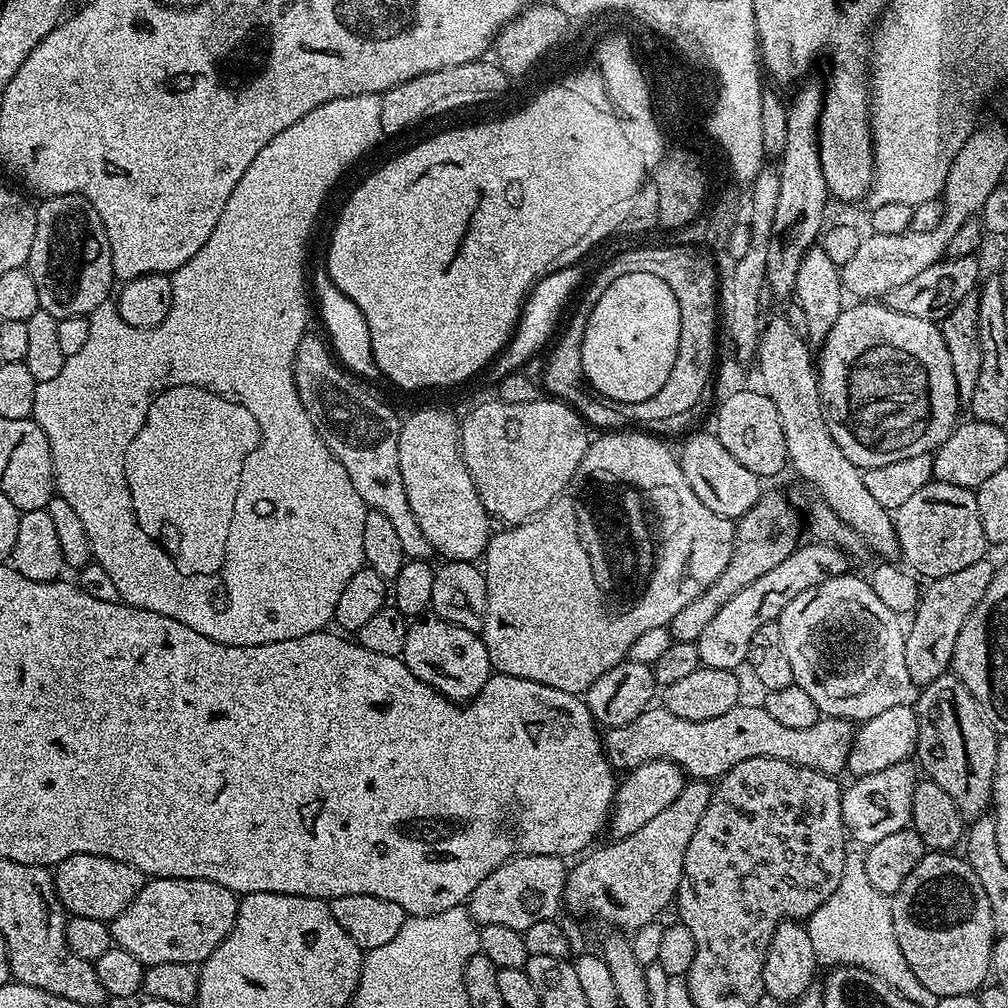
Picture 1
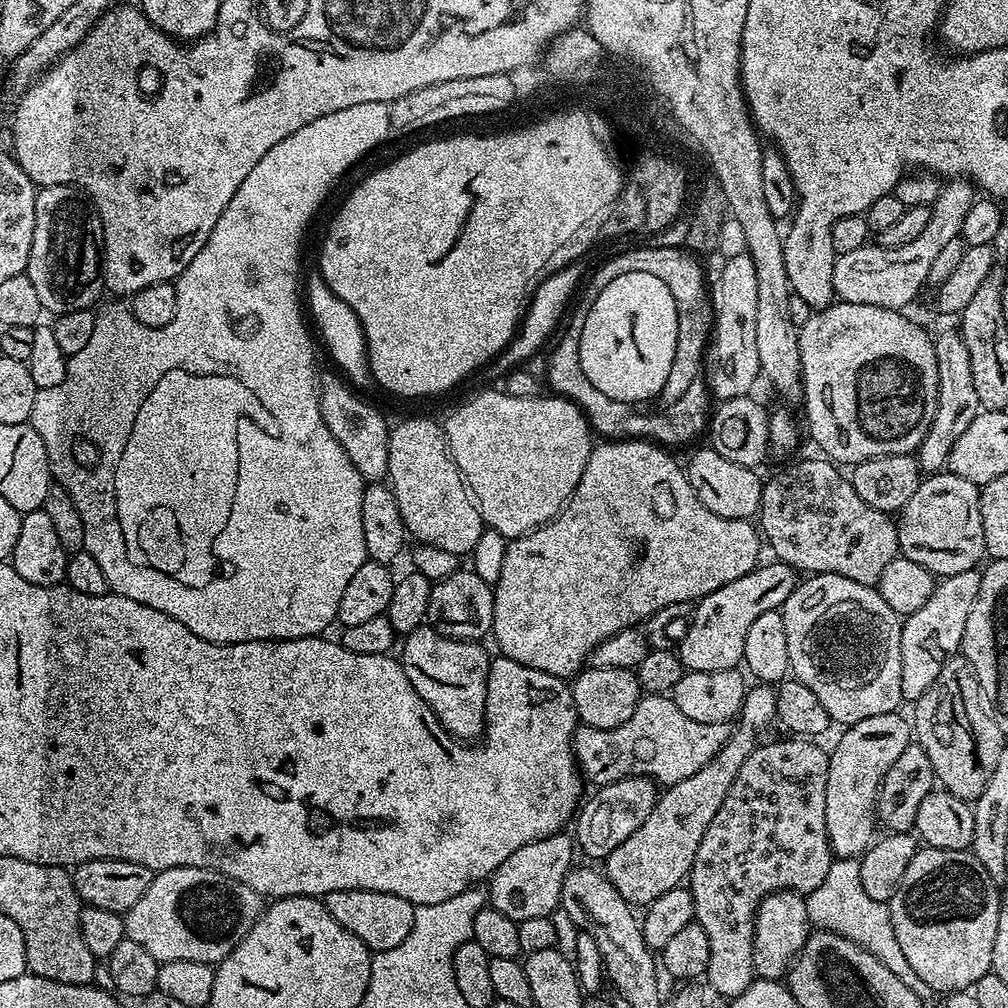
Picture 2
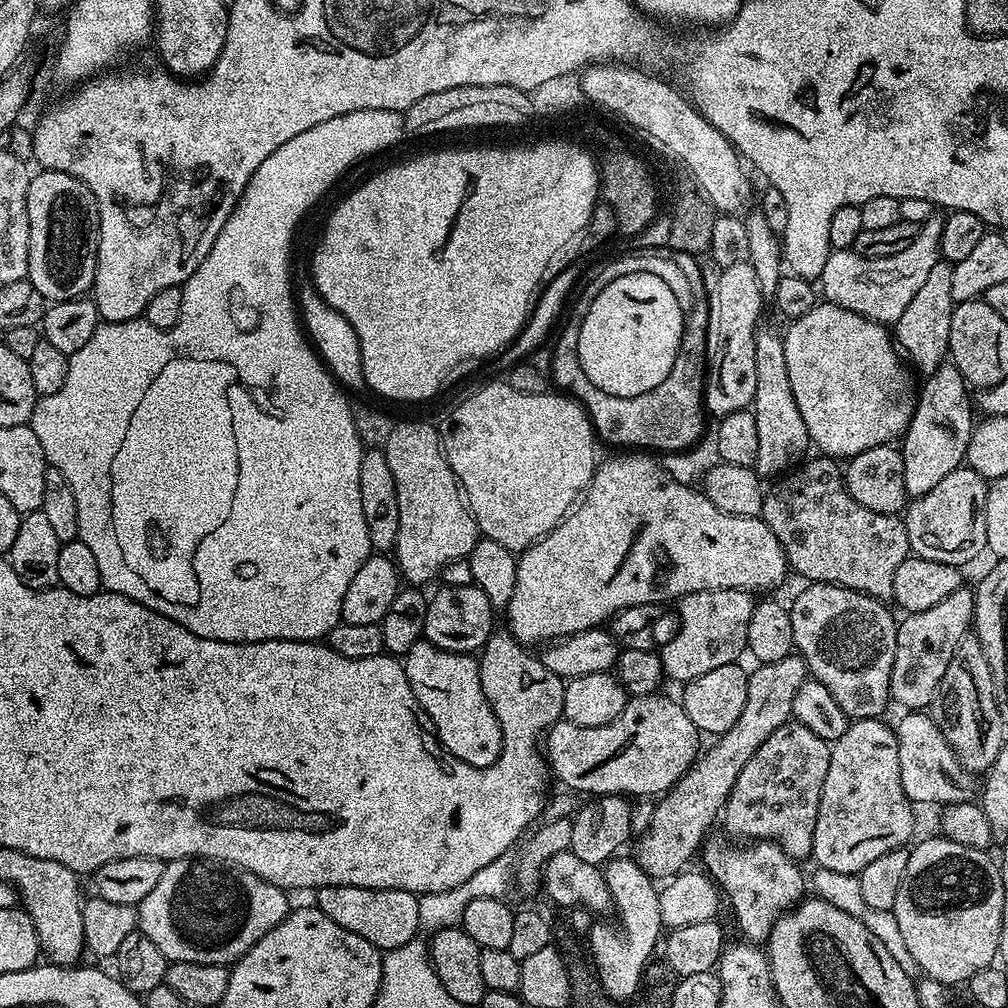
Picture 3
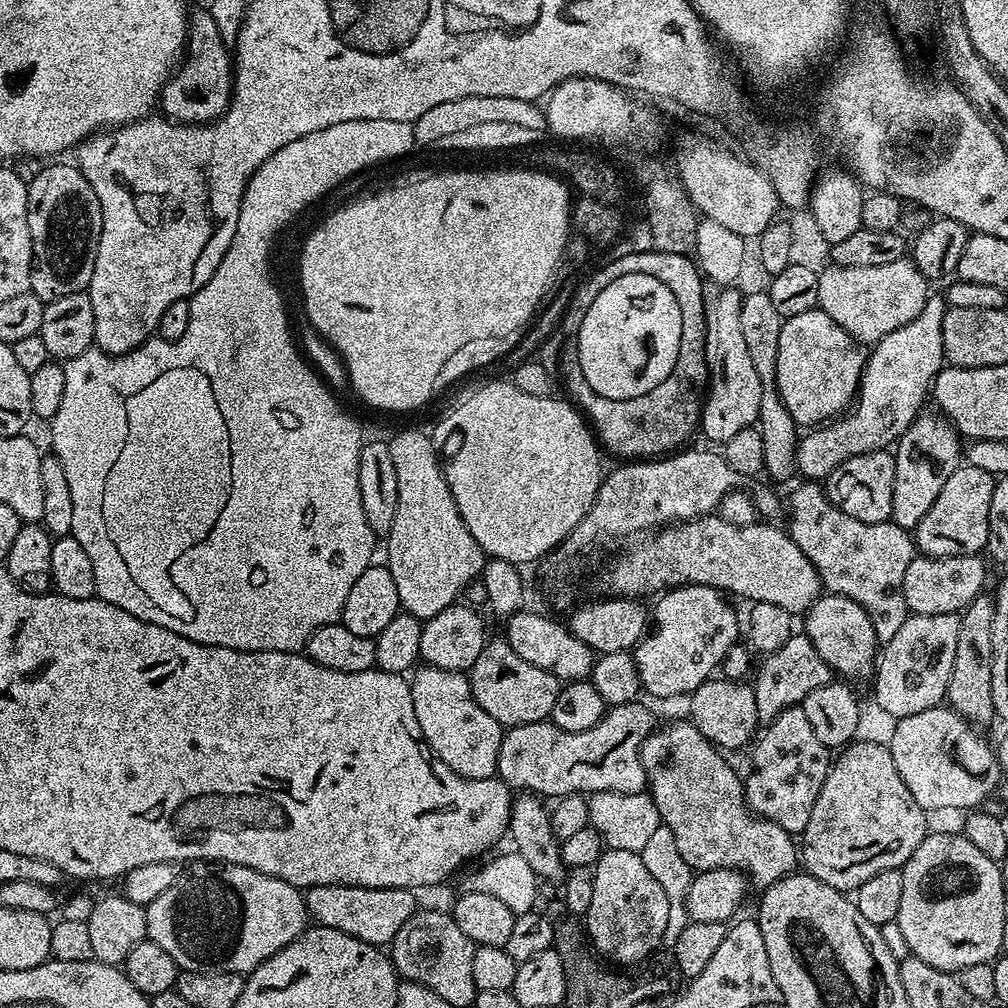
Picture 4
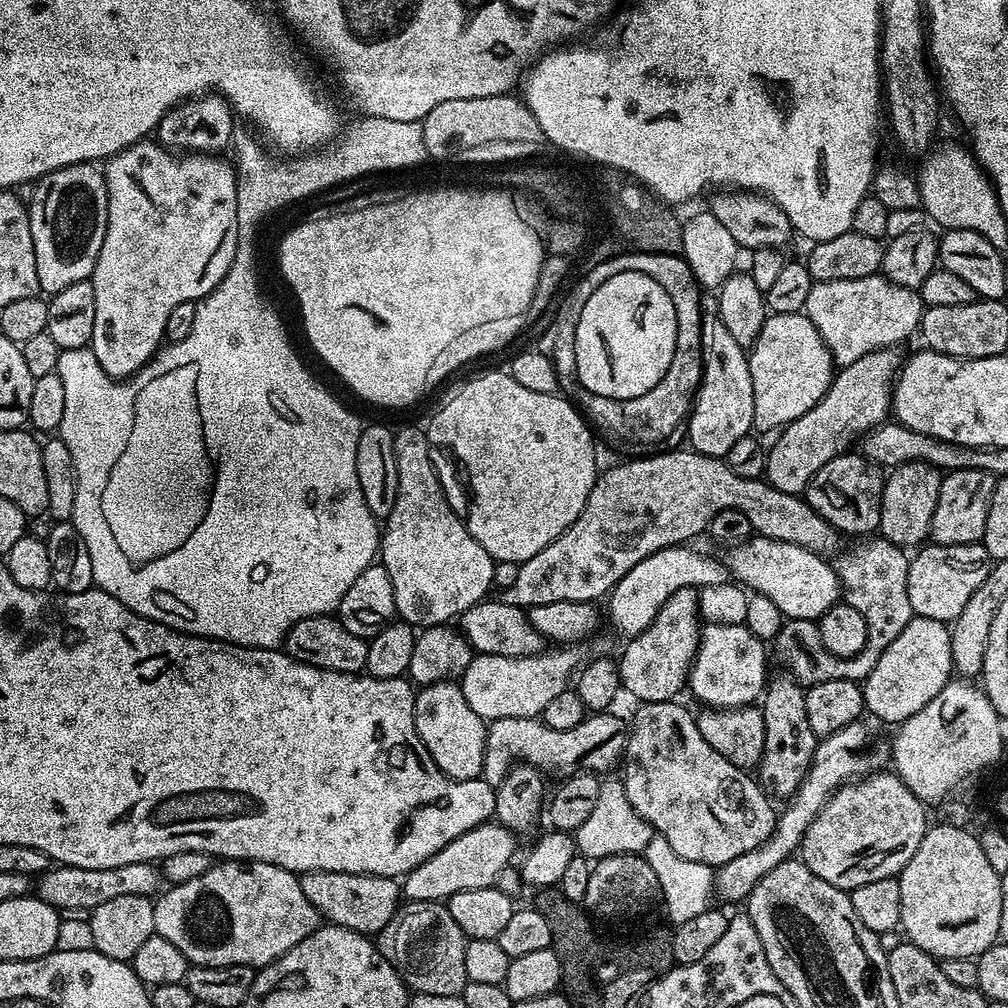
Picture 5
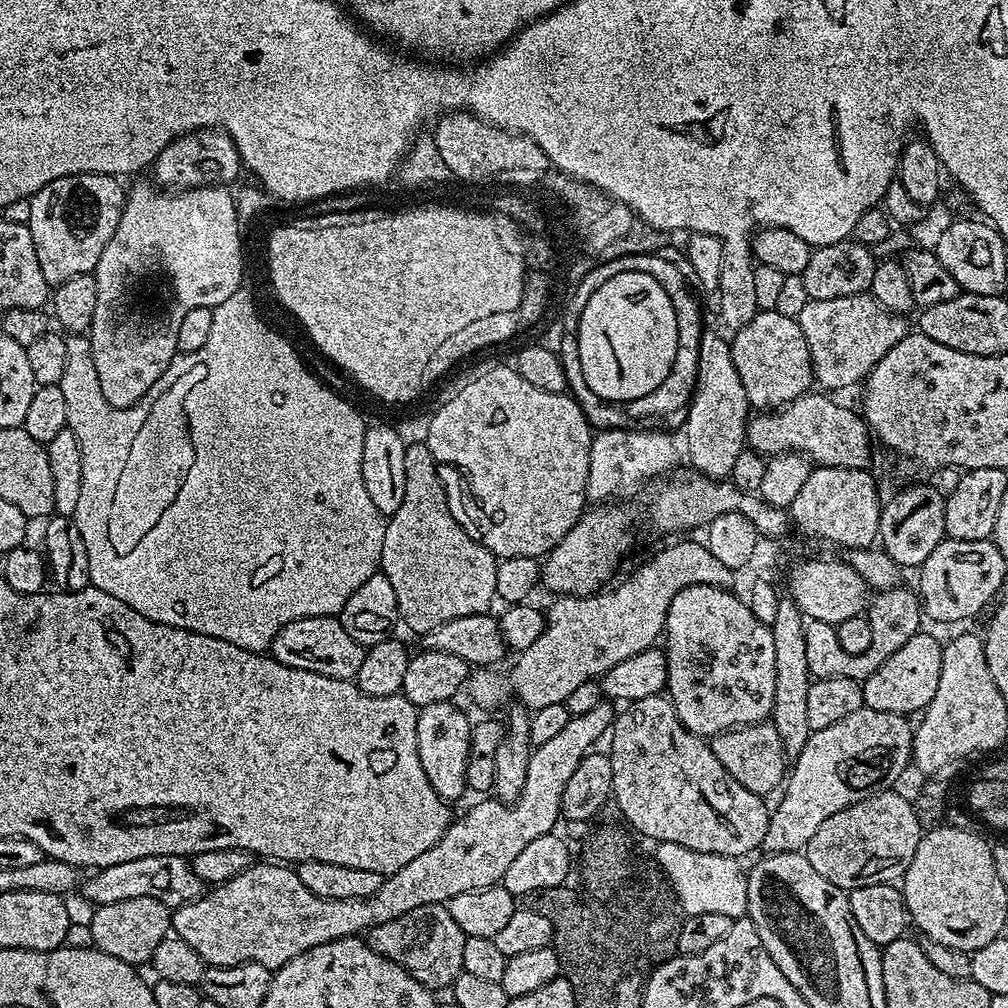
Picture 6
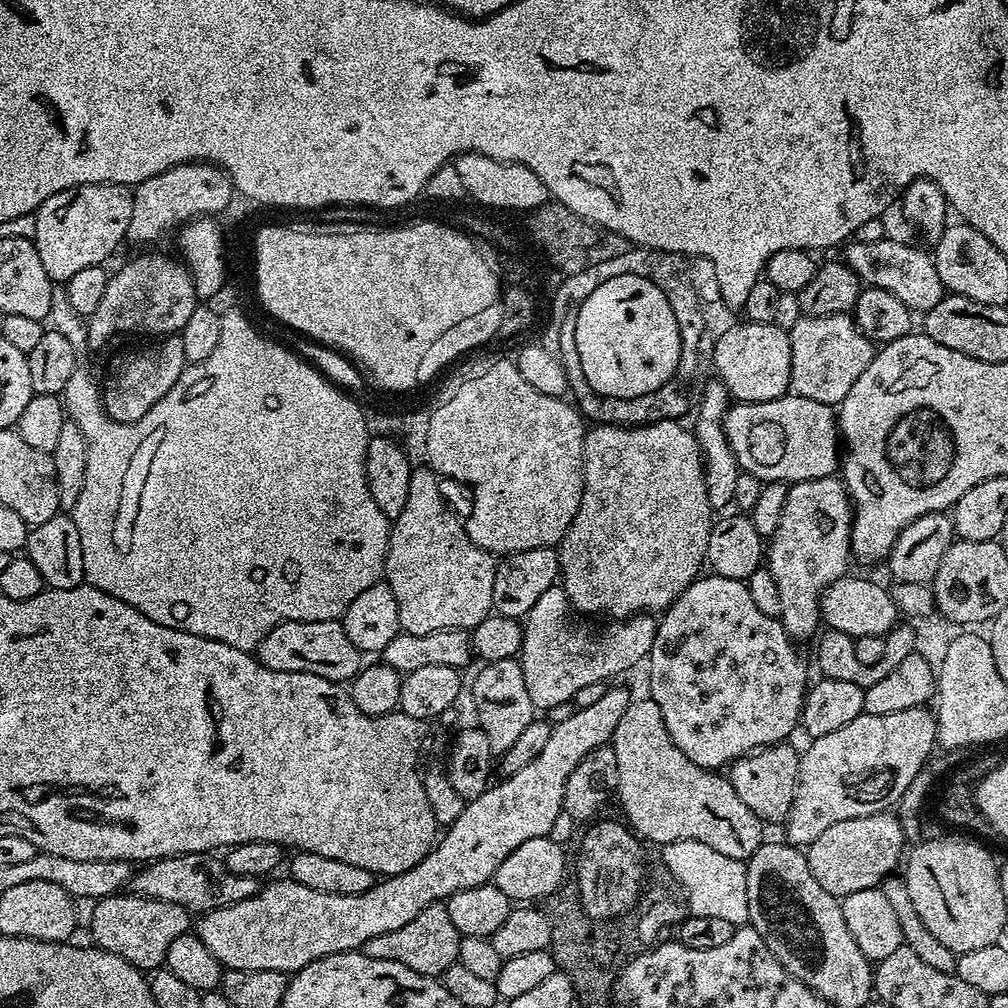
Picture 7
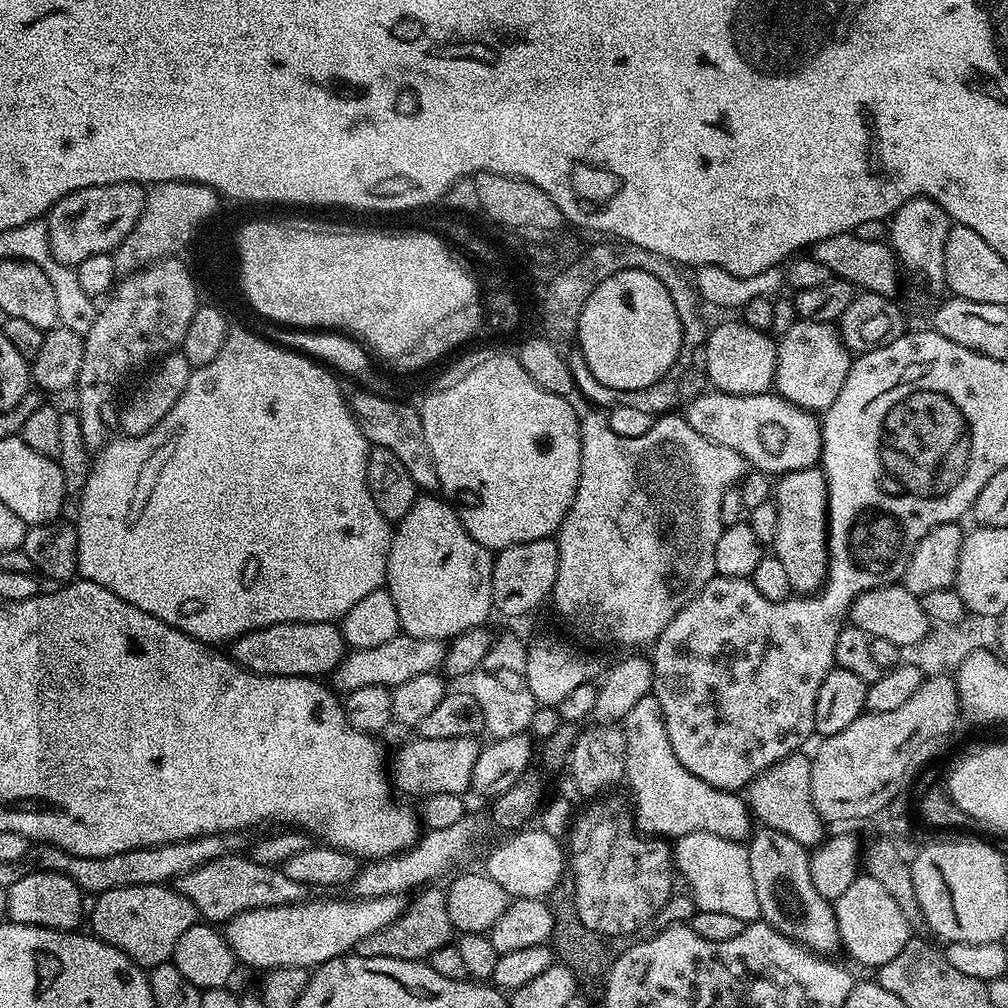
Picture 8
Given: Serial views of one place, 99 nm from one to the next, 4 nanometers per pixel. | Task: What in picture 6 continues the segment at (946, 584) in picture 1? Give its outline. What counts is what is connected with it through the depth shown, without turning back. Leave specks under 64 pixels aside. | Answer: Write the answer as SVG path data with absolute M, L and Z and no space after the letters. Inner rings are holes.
M926 630L918 631L916 636L895 650L880 669L863 681L864 707L901 714L923 713L938 690L943 653L941 641L936 641Z

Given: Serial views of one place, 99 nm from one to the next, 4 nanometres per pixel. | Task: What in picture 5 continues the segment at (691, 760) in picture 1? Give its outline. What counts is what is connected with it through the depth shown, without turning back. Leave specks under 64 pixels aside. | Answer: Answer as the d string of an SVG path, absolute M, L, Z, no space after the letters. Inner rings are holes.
M605 710L599 714L589 715L581 724L574 726L574 730L554 730L540 718L502 718L491 721L488 724L488 746L484 755L483 779L489 782L495 781L496 764L504 764L508 759L516 760L512 762L523 762L527 767L536 768L541 774L547 774L549 777L552 775L560 776L556 778L567 778L579 772L604 774L607 768L621 763L630 735L629 725L624 725L622 717L611 716L612 714L611 711Z

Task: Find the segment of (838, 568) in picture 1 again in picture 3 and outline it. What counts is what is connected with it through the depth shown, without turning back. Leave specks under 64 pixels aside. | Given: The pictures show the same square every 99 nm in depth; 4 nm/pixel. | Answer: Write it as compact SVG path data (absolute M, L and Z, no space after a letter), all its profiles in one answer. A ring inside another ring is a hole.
M743 588L702 590L680 597L680 629L659 649L665 677L687 682L702 678L717 666L739 661L740 651L743 653L748 646L750 614L754 614L756 605L753 593Z

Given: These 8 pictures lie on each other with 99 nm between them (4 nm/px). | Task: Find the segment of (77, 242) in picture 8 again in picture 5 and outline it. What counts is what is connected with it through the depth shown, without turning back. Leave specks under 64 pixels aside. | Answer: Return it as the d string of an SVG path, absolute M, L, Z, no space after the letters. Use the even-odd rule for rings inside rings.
M92 162L71 164L41 176L35 181L32 190L32 204L30 200L27 209L30 234L34 238L38 282L41 293L55 294L66 290L66 286L74 286L74 282L82 282L91 277L108 229L108 191L103 171Z

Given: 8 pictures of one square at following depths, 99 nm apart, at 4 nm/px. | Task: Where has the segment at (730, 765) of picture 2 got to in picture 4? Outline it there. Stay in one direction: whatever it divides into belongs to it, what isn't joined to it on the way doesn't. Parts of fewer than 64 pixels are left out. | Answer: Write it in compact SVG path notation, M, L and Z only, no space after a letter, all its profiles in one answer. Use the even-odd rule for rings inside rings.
M793 634L786 646L778 646L778 650L767 653L761 660L764 661L761 662L756 680L752 684L756 719L760 722L772 720L787 708L803 705L810 690L818 690L818 686L826 686L834 680L831 666L820 657L818 650L814 650L814 642L810 642L810 638L803 634Z

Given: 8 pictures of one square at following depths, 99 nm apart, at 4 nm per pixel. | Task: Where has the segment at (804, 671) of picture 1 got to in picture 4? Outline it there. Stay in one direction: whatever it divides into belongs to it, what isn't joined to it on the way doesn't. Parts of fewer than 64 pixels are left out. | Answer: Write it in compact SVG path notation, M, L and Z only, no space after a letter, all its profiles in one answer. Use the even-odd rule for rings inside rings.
M822 594L803 613L803 635L814 642L814 650L828 663L833 673L844 676L864 676L873 671L878 659L875 628L862 606L845 596Z

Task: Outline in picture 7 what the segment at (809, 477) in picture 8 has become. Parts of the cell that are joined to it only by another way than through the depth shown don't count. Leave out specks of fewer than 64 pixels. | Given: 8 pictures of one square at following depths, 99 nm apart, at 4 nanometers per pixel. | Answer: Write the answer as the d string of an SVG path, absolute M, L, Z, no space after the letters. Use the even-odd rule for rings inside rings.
M839 475L797 480L789 487L778 530L770 540L772 549L769 547L766 552L766 567L774 574L782 598L778 618L797 642L811 641L817 635L822 624L820 598L824 590L849 571L848 560L853 559L853 515L852 497Z

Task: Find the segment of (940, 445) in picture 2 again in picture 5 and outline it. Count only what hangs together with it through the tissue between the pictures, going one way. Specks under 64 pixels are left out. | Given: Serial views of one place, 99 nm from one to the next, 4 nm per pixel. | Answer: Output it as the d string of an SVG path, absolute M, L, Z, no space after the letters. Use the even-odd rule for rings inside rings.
M909 460L889 471L884 482L879 535L901 546L923 545L932 531L932 519L934 508L938 506L941 479L941 469L927 460Z

